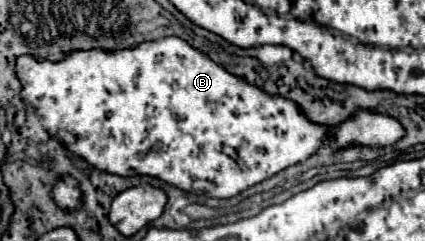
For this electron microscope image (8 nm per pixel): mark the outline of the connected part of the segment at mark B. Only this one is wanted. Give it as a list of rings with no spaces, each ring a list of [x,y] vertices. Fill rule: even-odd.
[[[174,36],[144,42],[132,50],[72,52],[58,64],[38,64],[30,56],[20,56],[16,62],[16,74],[22,82],[22,98],[36,108],[48,132],[52,136],[60,130],[74,132],[76,142],[70,150],[94,168],[120,176],[148,174],[182,190],[190,190],[194,180],[208,180],[216,186],[216,198],[232,198],[276,172],[306,160],[322,144],[324,134],[332,134],[334,148],[346,148],[352,144],[384,148],[404,136],[404,128],[396,118],[368,110],[360,110],[334,130],[312,124],[304,114],[300,114],[292,100],[270,96],[260,88],[250,86],[242,78],[228,74],[206,54]],[[224,146],[236,150],[236,160],[224,154]]]

